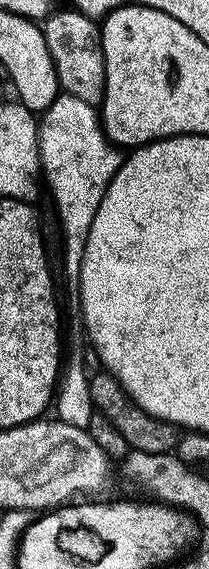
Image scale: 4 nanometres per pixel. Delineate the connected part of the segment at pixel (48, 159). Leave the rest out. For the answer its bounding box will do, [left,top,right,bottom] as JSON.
[38,96,126,283]

